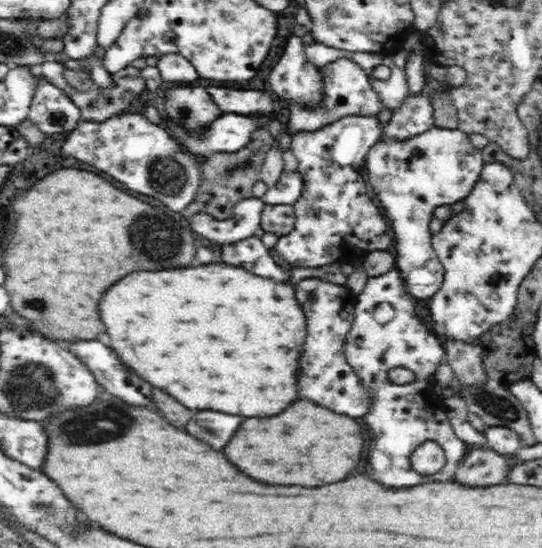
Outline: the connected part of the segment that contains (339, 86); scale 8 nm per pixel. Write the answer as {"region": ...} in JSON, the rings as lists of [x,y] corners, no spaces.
{"region":[[[339,57],[333,63],[327,63],[327,65],[318,69],[319,78],[321,78],[321,84],[323,84],[323,87],[321,87],[323,99],[317,105],[289,101],[289,122],[283,126],[289,135],[322,130],[330,123],[335,123],[338,119],[347,116],[377,117],[377,113],[384,108],[380,95],[370,84],[370,77],[367,72],[353,59]]]}

